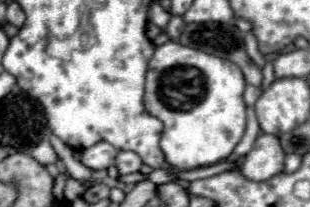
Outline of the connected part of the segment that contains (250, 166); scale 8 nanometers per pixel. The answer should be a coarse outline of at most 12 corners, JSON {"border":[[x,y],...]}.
{"border":[[259,134],[241,172],[249,180],[269,180],[283,172],[279,138]]}

